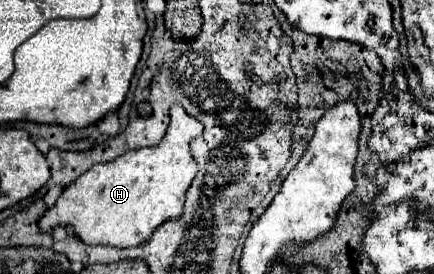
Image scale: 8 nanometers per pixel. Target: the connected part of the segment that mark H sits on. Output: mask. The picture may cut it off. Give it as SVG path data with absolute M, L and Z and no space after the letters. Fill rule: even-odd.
M174 104L170 108L170 126L158 146L126 152L108 164L94 164L74 184L64 188L54 208L50 208L40 218L38 222L40 232L52 232L56 226L72 226L74 236L78 236L80 242L90 244L90 246L104 244L104 246L114 246L114 248L132 248L132 246L144 244L146 240L150 240L152 232L160 224L182 216L186 190L192 186L196 172L198 172L198 164L190 154L190 140L200 136L202 130L204 126L194 116L186 114L186 110L180 104Z

